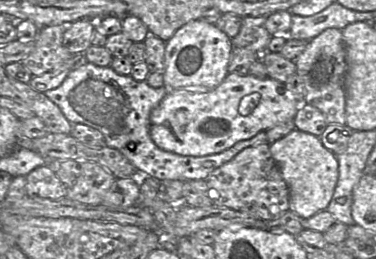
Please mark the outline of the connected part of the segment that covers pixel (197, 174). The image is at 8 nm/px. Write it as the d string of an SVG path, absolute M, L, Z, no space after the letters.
M85 61L71 70L59 87L44 94L59 107L70 123L84 124L100 131L107 147L119 150L140 174L160 181L205 180L245 148L267 143L267 132L261 131L218 154L181 156L160 149L150 134L150 116L168 91L164 86L153 88L146 81L136 81L131 75L119 75L110 66L100 67Z

